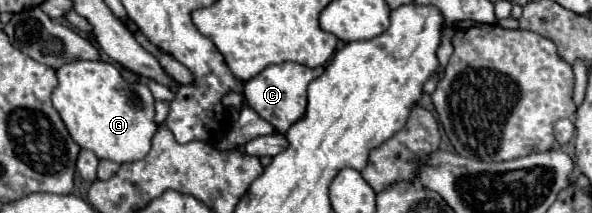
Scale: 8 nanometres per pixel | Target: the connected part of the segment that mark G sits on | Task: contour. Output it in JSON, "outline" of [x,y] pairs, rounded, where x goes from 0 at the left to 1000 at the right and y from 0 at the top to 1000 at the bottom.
{"outline":[[[132,282],[108,300],[95,329],[95,366],[98,404],[88,432],[88,488],[98,516],[101,554],[108,563],[122,657],[135,695],[155,704],[169,751],[179,742],[199,770],[240,751],[253,714],[253,667],[267,610],[267,582],[260,582],[260,460],[247,394],[213,385],[203,347],[203,319],[176,282]]]}

